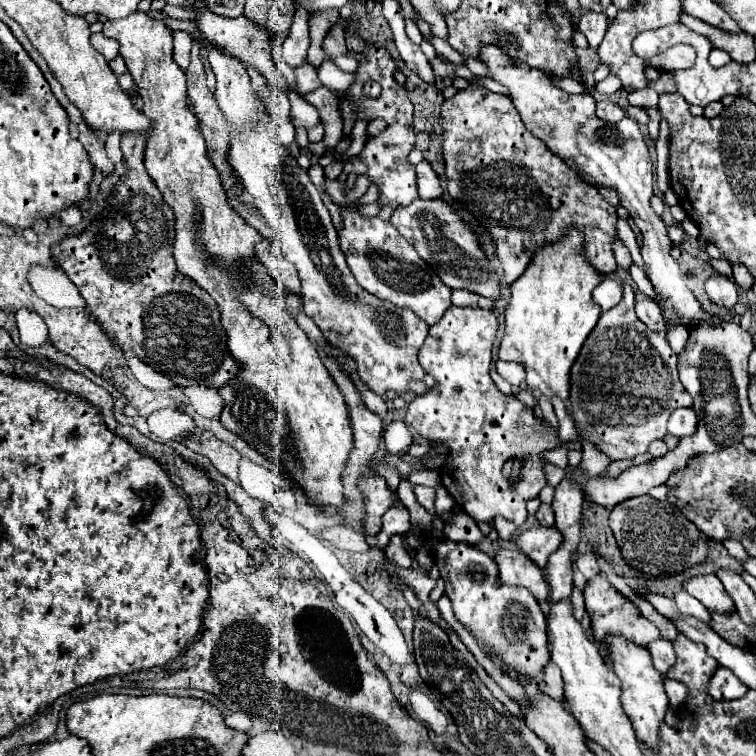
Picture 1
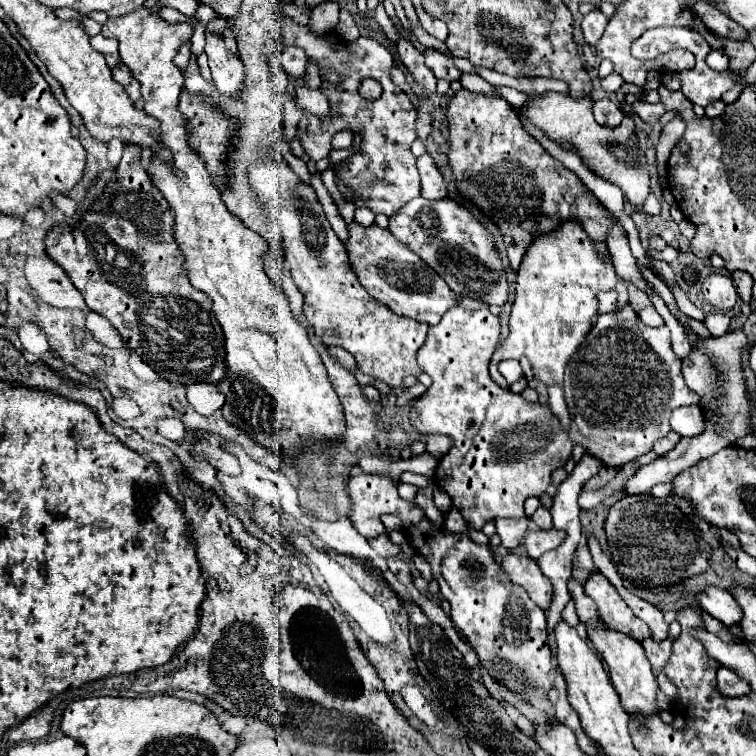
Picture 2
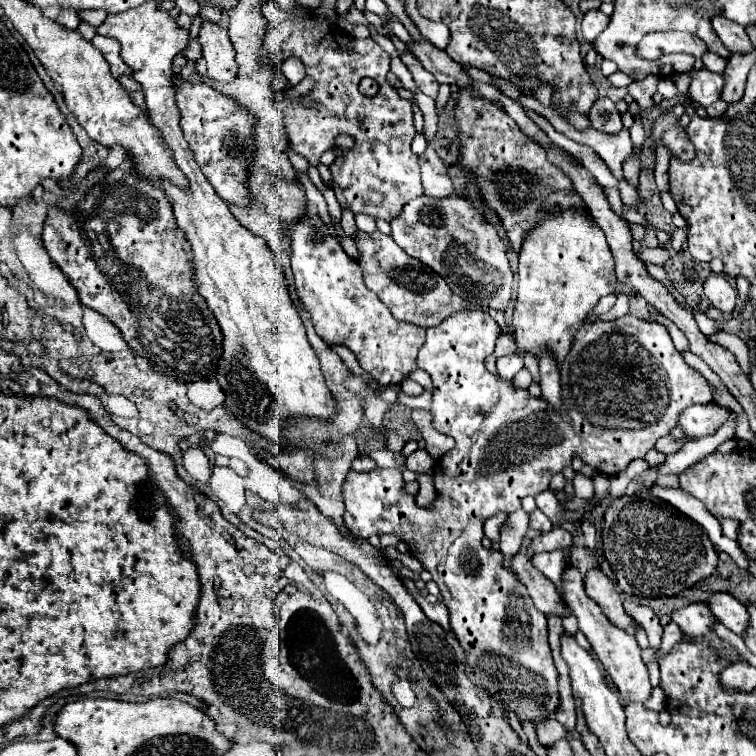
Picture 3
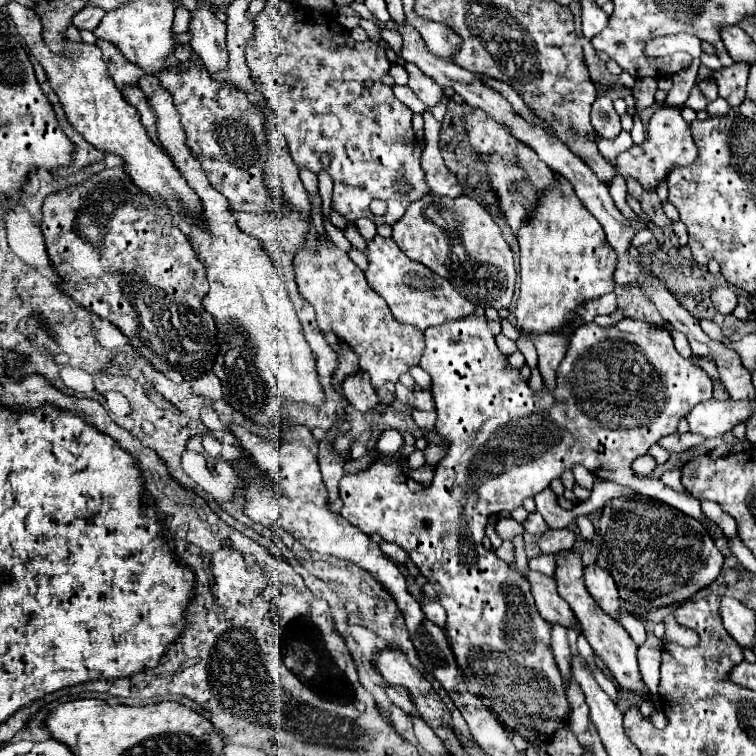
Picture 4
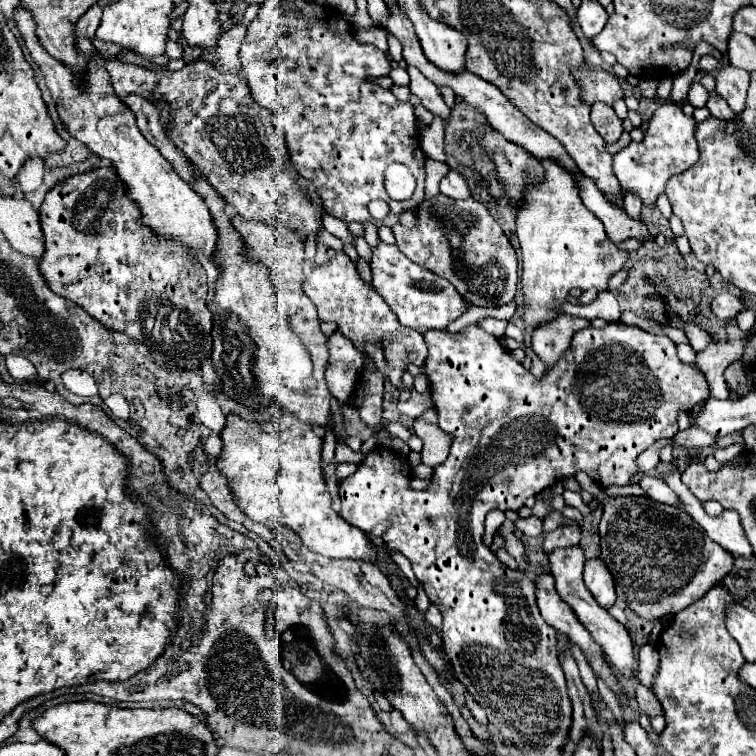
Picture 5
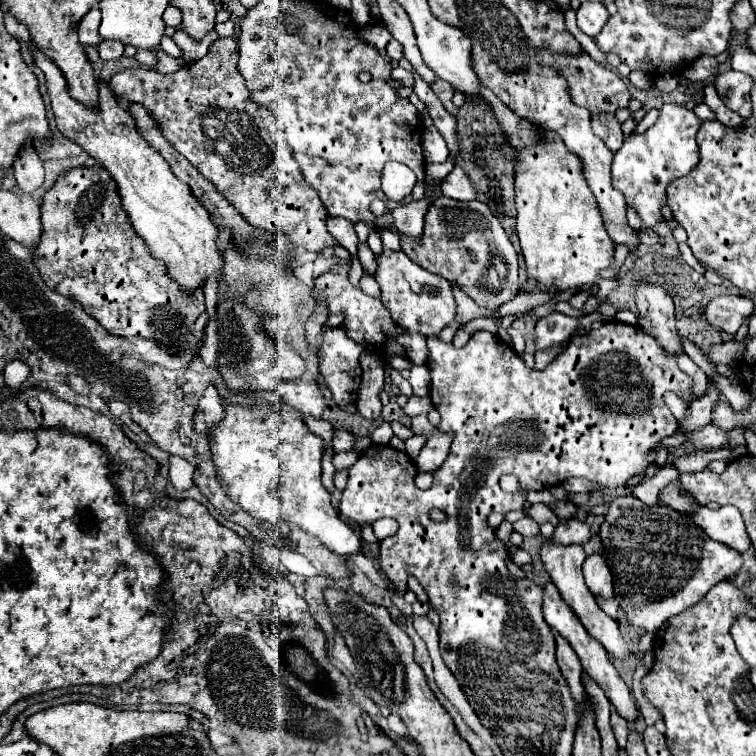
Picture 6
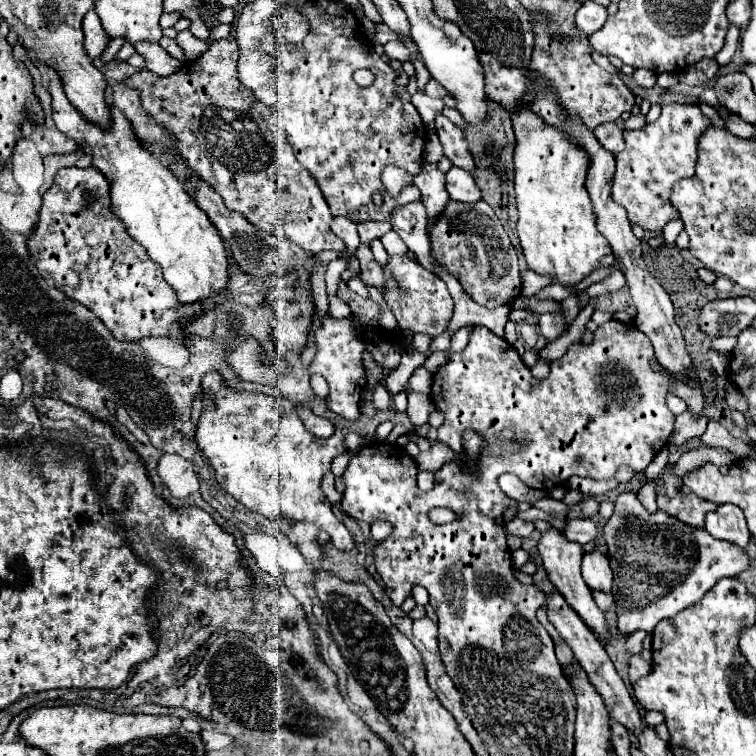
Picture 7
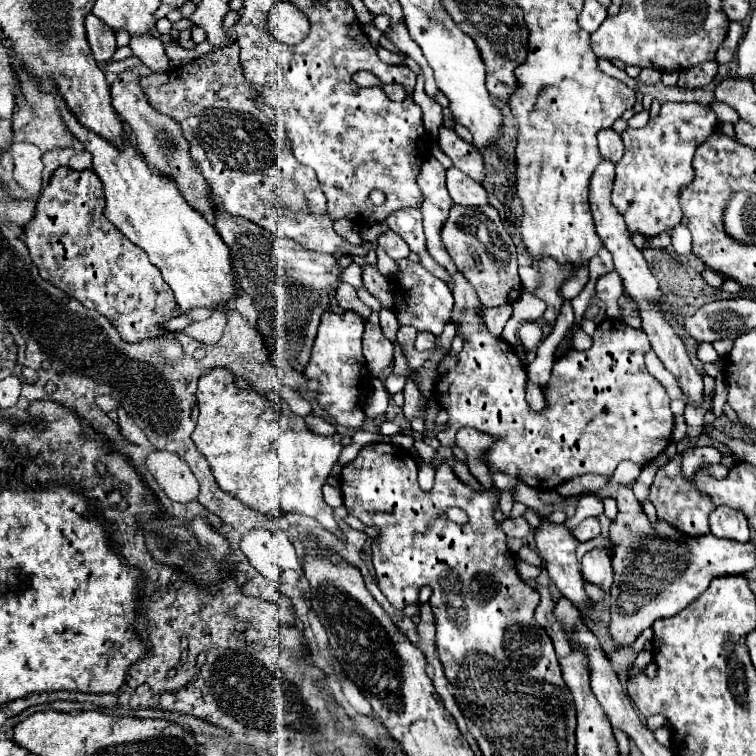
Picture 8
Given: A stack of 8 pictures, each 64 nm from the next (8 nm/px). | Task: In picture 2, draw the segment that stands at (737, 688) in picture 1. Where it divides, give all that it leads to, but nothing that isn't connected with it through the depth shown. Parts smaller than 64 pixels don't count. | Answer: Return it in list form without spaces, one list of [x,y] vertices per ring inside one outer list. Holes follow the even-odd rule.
[[[720,666],[718,668],[718,692],[726,698],[736,698],[736,696],[744,696],[750,692],[748,682],[740,680],[730,668]]]

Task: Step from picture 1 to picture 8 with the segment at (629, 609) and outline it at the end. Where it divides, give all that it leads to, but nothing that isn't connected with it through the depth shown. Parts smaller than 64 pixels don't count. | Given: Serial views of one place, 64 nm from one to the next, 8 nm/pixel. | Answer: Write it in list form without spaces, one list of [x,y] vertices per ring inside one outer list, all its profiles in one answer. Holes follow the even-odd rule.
[[[596,548],[584,554],[582,558],[582,576],[586,582],[600,586],[604,592],[610,590],[612,586],[612,566],[610,566],[610,556]]]

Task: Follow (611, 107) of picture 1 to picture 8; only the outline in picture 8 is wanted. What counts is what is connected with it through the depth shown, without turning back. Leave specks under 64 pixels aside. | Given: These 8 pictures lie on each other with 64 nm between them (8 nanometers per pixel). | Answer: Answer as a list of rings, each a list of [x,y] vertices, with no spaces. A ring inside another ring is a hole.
[[[604,128],[604,130],[598,132],[598,148],[600,148],[600,154],[610,158],[612,162],[618,162],[620,156],[624,154],[622,138],[612,128]]]

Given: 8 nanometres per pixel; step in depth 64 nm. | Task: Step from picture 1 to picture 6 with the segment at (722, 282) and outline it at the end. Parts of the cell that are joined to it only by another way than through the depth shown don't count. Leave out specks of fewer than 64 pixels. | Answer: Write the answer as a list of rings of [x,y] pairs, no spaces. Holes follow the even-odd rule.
[[[732,294],[716,296],[706,308],[706,318],[710,320],[710,324],[722,328],[728,334],[734,334],[740,328],[742,320],[752,314],[754,314],[752,300],[746,296]]]

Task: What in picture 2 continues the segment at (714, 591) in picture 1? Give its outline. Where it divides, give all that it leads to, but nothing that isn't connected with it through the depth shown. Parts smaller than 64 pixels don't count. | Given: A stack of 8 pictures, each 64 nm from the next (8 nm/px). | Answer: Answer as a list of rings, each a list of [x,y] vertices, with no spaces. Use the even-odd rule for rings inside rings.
[[[706,586],[696,594],[700,606],[712,614],[714,618],[718,618],[722,624],[730,626],[730,624],[738,624],[740,622],[740,606],[736,604],[736,600],[732,598],[732,594],[724,588],[718,586]]]

